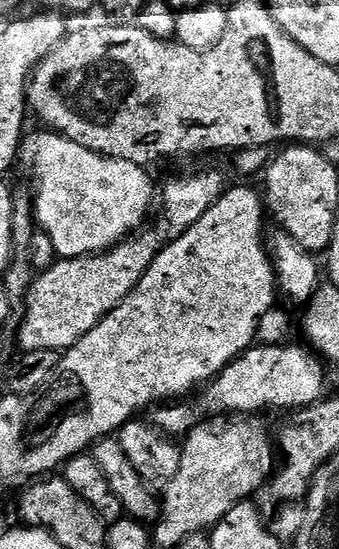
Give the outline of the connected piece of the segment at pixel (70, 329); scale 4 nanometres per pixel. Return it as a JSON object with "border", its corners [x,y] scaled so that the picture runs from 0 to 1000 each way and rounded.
{"border":[[[637,308],[566,315],[558,322],[507,322],[484,344],[478,337],[484,375],[451,417],[416,415],[307,461],[168,472],[142,490],[109,495],[71,546],[71,574],[56,587],[56,634],[74,643],[215,636],[254,608],[289,596],[298,581],[348,559],[348,552],[360,552],[360,545],[372,545],[372,537],[383,537],[383,530],[395,530],[395,523],[407,523],[419,501],[431,501],[472,455],[572,413],[572,406],[631,377],[664,342],[661,322]]]}

